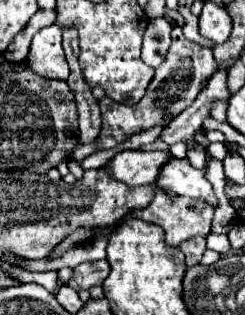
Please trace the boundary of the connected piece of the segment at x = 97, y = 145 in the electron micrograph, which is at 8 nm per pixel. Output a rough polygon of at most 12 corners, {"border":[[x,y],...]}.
{"border":[[172,29],[135,105],[99,101],[101,131],[71,157],[117,147],[179,115],[217,71],[213,51]]}

